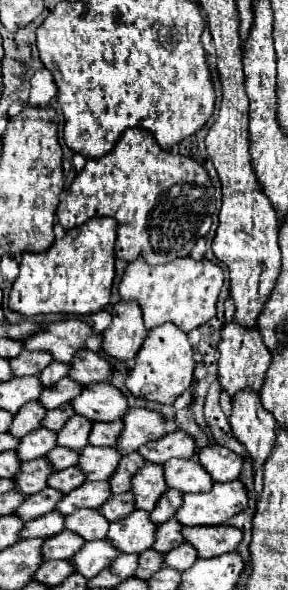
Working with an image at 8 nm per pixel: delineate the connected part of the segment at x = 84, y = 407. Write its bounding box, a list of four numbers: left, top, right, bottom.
[71,382,127,422]

